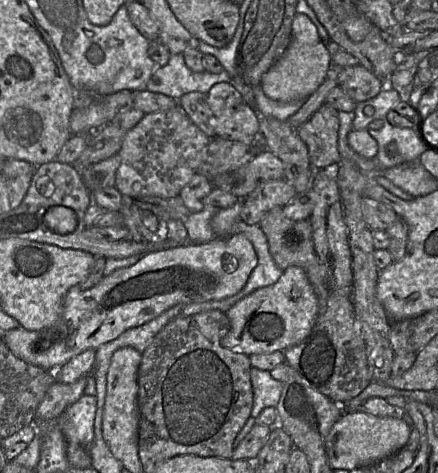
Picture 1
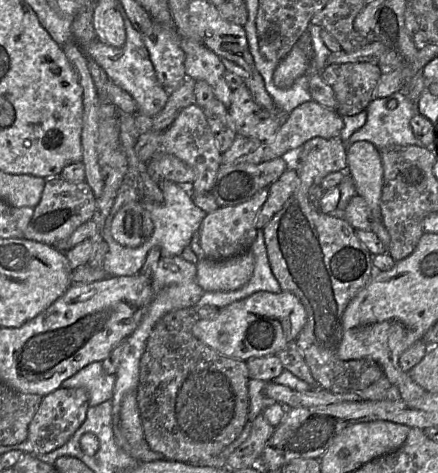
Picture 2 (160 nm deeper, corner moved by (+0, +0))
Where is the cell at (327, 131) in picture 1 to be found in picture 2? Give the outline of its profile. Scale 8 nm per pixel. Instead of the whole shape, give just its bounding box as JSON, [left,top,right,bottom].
[263,137,382,393]

